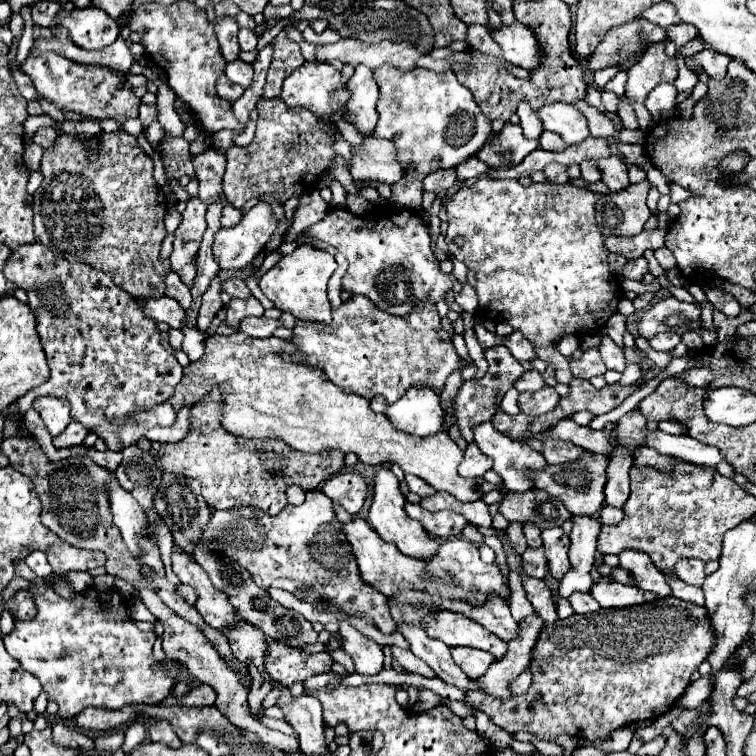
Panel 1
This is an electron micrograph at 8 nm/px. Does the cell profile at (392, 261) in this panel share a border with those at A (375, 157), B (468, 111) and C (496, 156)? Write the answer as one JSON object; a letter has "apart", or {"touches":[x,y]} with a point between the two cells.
{"A":"apart","B":{"touches":[409,208]},"C":"apart"}

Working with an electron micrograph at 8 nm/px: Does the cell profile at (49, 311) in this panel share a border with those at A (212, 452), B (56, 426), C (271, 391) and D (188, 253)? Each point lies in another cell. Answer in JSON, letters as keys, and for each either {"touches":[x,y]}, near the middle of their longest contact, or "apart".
{"A":"apart","B":{"touches":[57,397]},"C":{"touches":[176,385]},"D":"apart"}

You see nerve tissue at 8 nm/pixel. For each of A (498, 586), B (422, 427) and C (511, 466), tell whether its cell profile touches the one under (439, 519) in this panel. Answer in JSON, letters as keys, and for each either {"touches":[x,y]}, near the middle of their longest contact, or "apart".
{"A":{"touches":[450,537]},"B":"apart","C":"apart"}

